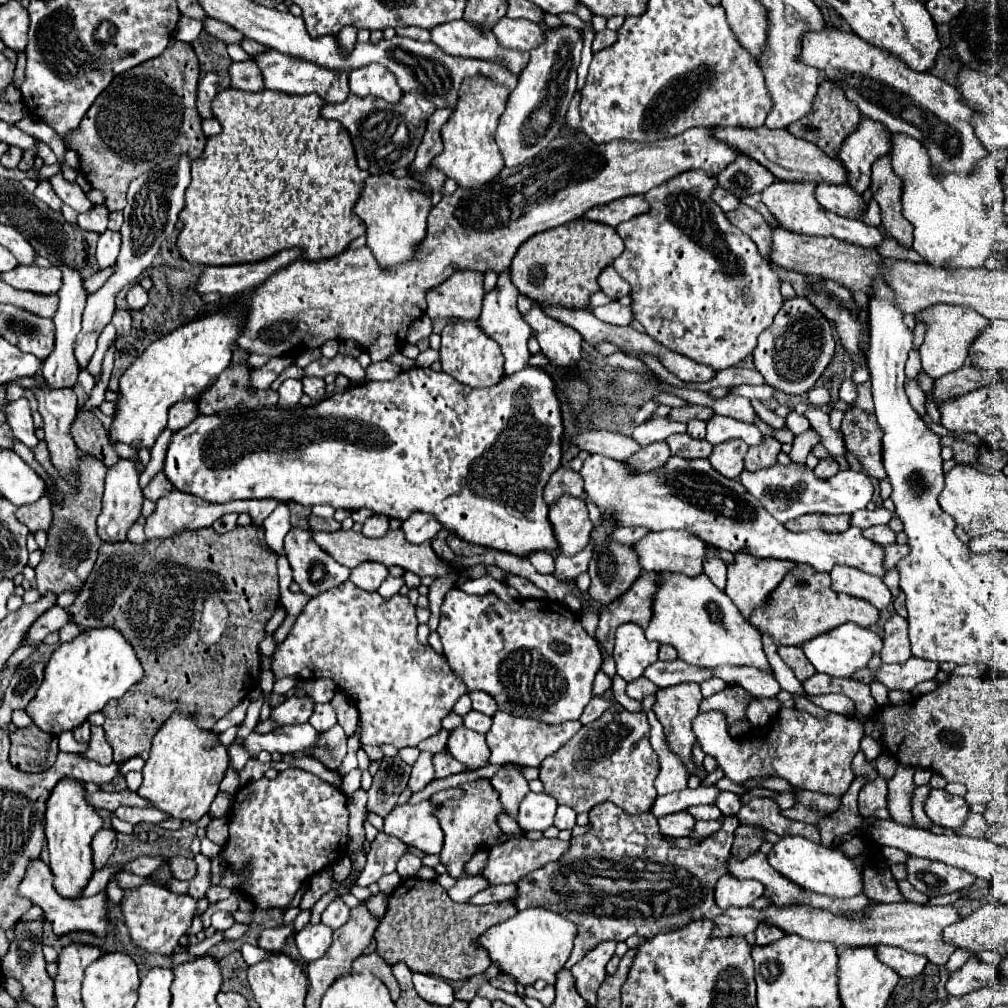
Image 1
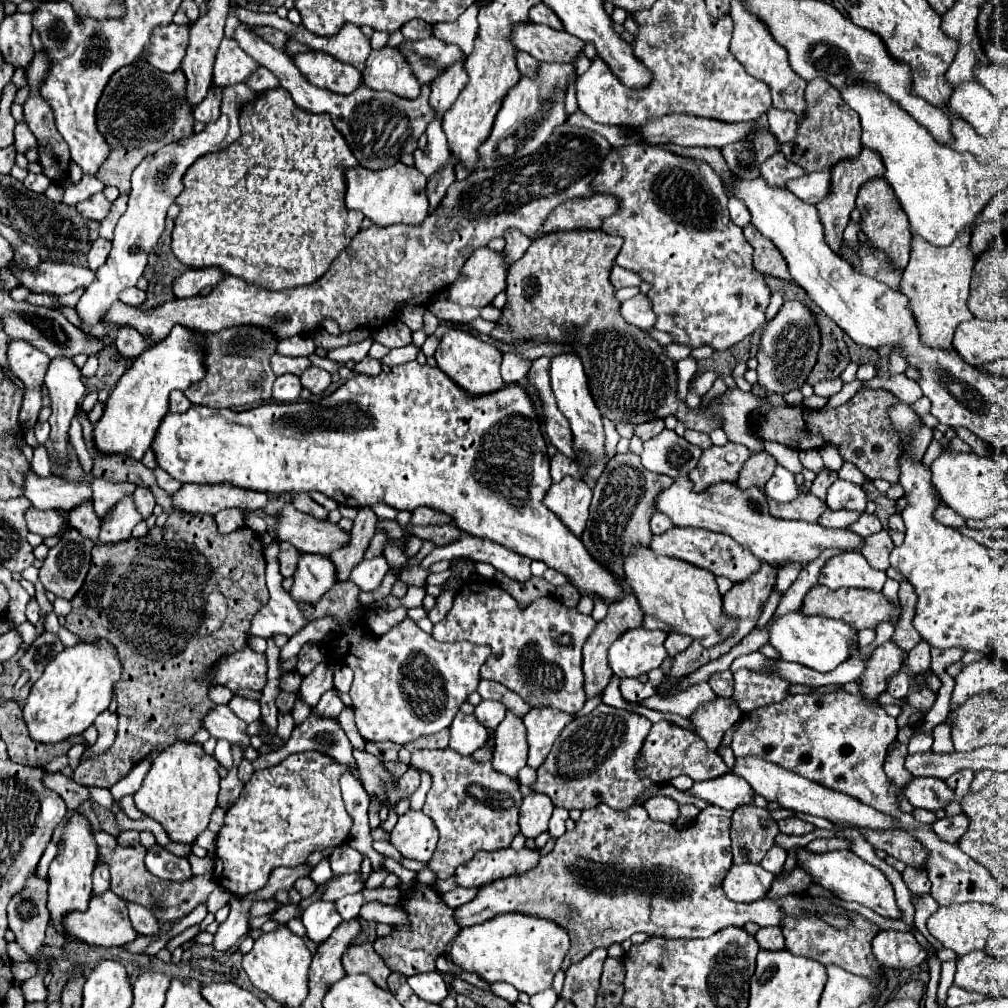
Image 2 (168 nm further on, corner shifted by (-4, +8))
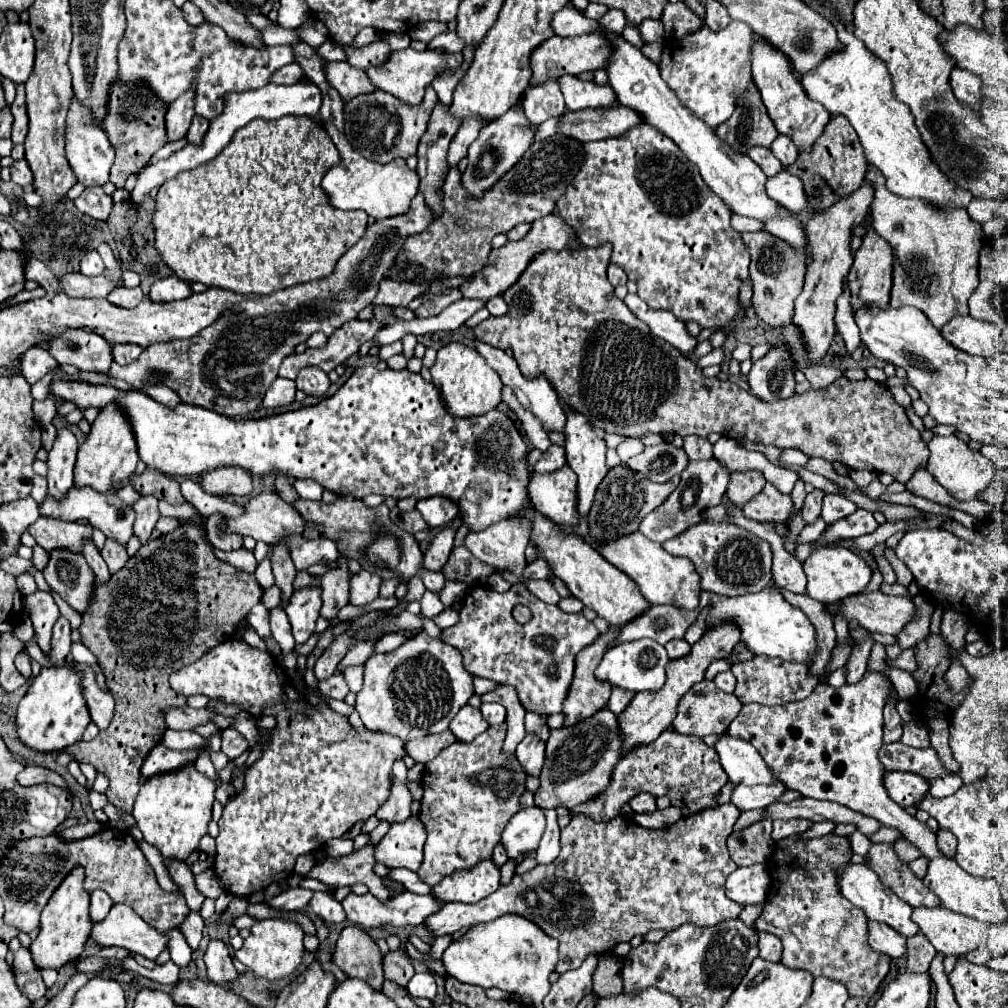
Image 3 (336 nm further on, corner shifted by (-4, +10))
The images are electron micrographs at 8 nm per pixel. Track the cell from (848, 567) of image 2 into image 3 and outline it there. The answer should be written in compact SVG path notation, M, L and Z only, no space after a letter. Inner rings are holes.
M826 546L826 548L814 550L810 558L804 562L804 574L808 578L808 586L806 586L808 594L814 600L820 600L824 604L834 604L844 596L864 592L872 580L872 568L868 566L868 562L842 546Z

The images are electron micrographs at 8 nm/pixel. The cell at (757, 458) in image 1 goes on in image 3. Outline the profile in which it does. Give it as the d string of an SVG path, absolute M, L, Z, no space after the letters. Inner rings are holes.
M748 470L748 472L734 472L730 476L728 484L728 500L736 506L744 506L752 496L756 496L766 484L766 478L758 470Z

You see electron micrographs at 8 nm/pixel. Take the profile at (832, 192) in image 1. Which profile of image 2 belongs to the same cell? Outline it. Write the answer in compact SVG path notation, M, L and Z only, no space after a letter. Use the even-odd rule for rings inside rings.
M812 172L812 174L804 174L802 178L790 180L786 184L786 188L798 196L802 202L806 204L816 204L822 198L828 196L830 192L830 172Z

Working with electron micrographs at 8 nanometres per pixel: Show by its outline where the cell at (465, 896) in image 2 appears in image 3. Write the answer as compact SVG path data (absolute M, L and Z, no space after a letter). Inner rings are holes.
M370 892L364 894L364 896L358 896L358 894L348 894L344 900L342 900L342 906L346 910L346 918L354 924L360 924L362 928L376 928L376 926L416 926L416 924L422 924L422 920L426 920L430 914L438 912L444 902L438 900L434 894L414 894L414 892L404 892L402 896L398 898L392 898L388 900L386 904L380 904Z

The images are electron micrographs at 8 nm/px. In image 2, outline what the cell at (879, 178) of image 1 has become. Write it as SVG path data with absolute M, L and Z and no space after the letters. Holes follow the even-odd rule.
M876 178L876 182L868 182L862 186L862 190L858 192L856 198L856 208L860 210L860 230L866 234L866 242L870 242L870 246L874 246L876 250L882 250L886 254L886 258L890 258L890 262L894 262L894 268L904 270L908 258L910 258L910 224L908 218L904 214L904 210L900 208L890 184L884 178Z

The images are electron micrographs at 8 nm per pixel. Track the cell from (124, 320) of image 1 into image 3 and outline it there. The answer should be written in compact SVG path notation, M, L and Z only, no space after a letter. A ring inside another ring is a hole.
M114 344L112 346L112 354L114 354L114 360L118 364L130 364L134 362L140 354L142 354L142 346L138 344Z

